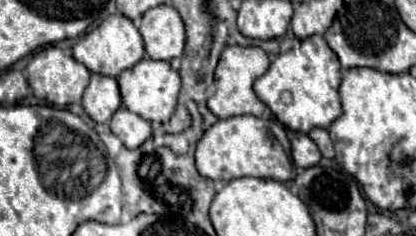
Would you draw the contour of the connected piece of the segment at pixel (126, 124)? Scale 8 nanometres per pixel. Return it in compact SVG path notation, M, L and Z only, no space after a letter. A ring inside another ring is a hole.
M121 106L119 112L115 112L115 116L111 118L109 126L111 126L111 132L127 148L139 148L147 138L151 138L151 132L153 132L151 124L147 120L143 120L137 114L133 114L125 106Z

